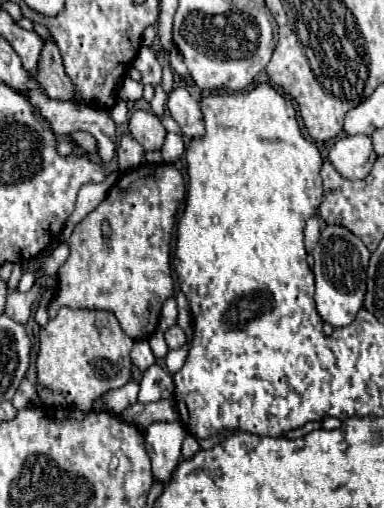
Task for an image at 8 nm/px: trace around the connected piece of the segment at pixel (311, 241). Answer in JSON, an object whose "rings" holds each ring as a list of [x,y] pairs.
{"rings":[[[311,217],[305,225],[305,247],[307,247],[307,251],[313,249],[317,239],[319,239],[319,219]]]}

